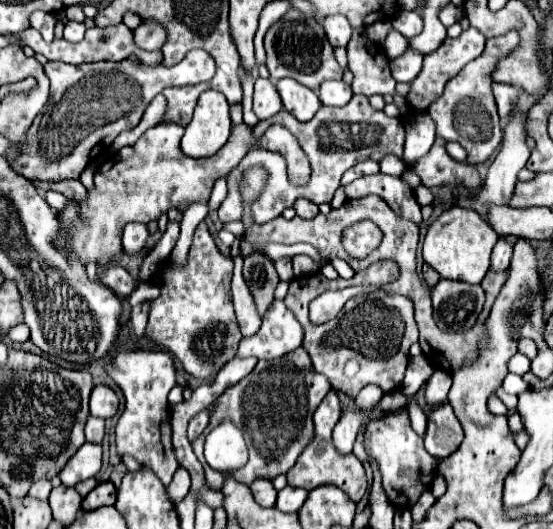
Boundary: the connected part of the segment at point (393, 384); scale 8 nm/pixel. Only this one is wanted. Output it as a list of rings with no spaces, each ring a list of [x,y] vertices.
[[[322,273],[302,275],[290,281],[290,291],[284,303],[292,311],[296,311],[296,317],[304,327],[302,347],[308,351],[314,369],[326,375],[336,391],[342,391],[352,399],[368,383],[378,385],[384,393],[394,391],[404,377],[404,369],[410,359],[408,349],[414,341],[418,341],[412,301],[400,293],[376,289],[372,293],[352,297],[348,305],[344,305],[344,309],[340,311],[340,315],[336,315],[332,321],[324,325],[314,325],[308,319],[308,303],[326,289],[338,287],[336,283],[344,287],[344,279],[328,281]]]

